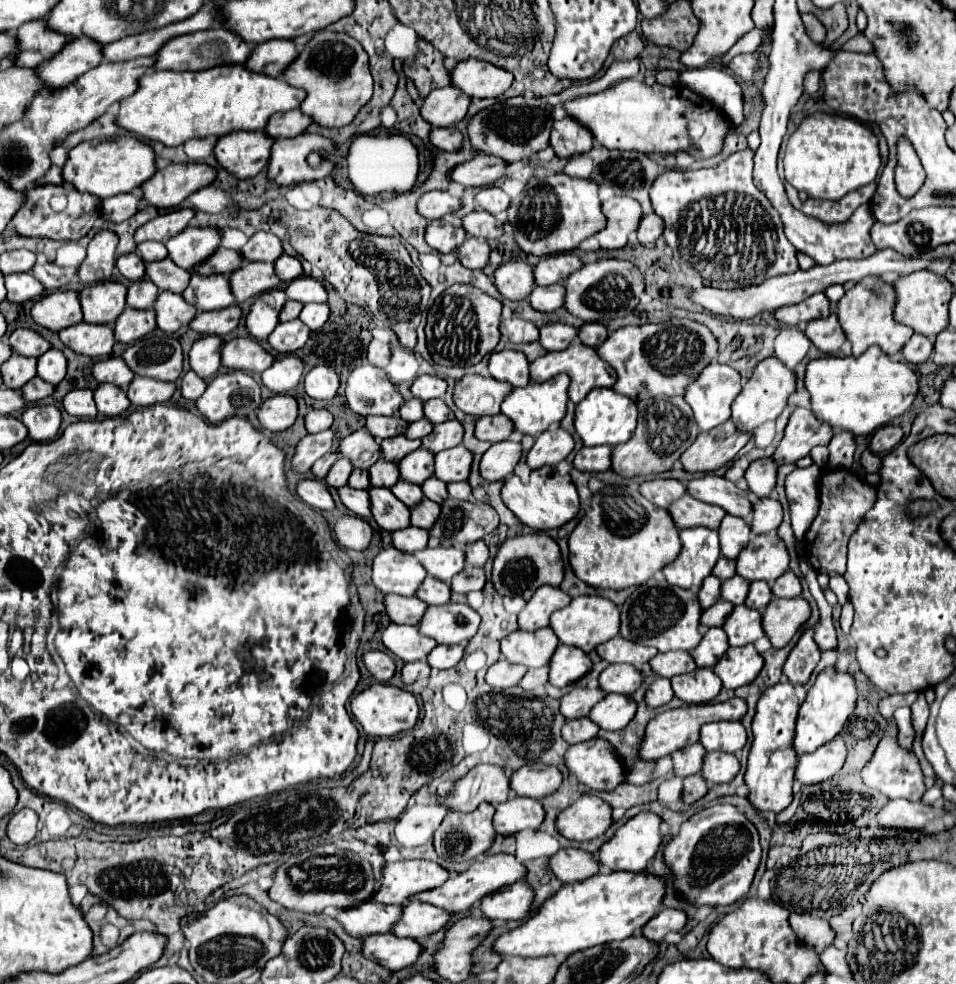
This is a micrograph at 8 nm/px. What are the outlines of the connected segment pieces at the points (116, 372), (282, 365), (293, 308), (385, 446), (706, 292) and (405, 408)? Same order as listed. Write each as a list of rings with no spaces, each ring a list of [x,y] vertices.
[[[109,356],[105,360],[95,362],[93,376],[97,382],[109,382],[109,384],[115,384],[119,388],[127,388],[135,374],[125,364],[125,360],[121,356]]]
[[[289,354],[289,356],[285,356],[285,358],[275,360],[273,366],[263,372],[261,378],[263,378],[263,384],[265,384],[271,392],[275,392],[275,394],[285,394],[285,392],[293,390],[293,388],[299,384],[303,370],[305,370],[305,362],[303,362],[299,356]]]
[[[287,300],[285,306],[283,306],[283,312],[279,314],[279,320],[281,322],[287,322],[287,320],[295,320],[303,310],[303,304],[301,302],[295,302],[295,300]]]
[[[395,436],[395,438],[385,438],[381,442],[381,454],[389,462],[401,462],[411,450],[417,450],[421,446],[421,440],[411,440],[407,436]]]
[[[879,250],[869,258],[863,260],[837,260],[833,264],[827,266],[813,266],[811,270],[797,270],[793,274],[785,274],[785,276],[777,276],[777,278],[769,278],[757,286],[749,286],[749,288],[741,288],[741,290],[721,290],[721,288],[703,288],[703,290],[695,290],[691,292],[691,300],[701,304],[705,310],[719,314],[719,316],[727,316],[727,318],[735,318],[735,320],[747,320],[753,318],[757,314],[761,314],[763,310],[777,310],[781,306],[787,304],[797,304],[807,300],[809,296],[813,296],[815,292],[825,292],[829,286],[833,284],[843,284],[847,280],[859,280],[865,278],[867,274],[885,274],[885,272],[899,272],[899,274],[911,274],[917,270],[925,270],[927,268],[927,260],[909,260],[903,258],[901,254],[895,254],[895,250]]]
[[[413,398],[413,400],[409,400],[409,402],[405,402],[405,404],[401,406],[399,414],[401,414],[401,418],[403,418],[405,422],[421,420],[421,418],[423,418],[423,402],[417,400],[417,398]]]

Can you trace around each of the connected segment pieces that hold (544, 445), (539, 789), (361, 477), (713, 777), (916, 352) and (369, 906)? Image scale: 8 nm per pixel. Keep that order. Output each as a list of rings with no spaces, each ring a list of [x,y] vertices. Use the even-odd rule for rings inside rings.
[[[551,428],[537,436],[533,448],[527,454],[527,466],[541,468],[541,466],[557,466],[561,460],[569,456],[573,450],[575,440],[573,436],[563,428]]]
[[[527,764],[519,768],[511,776],[511,790],[517,796],[531,796],[531,798],[545,798],[553,794],[563,782],[563,774],[557,766],[543,766],[543,764]]]
[[[355,468],[355,470],[351,472],[349,484],[351,484],[351,488],[363,488],[363,490],[367,490],[367,486],[371,486],[371,482],[369,482],[369,472]]]
[[[715,750],[715,752],[709,752],[705,756],[701,776],[709,784],[723,784],[723,782],[731,782],[737,776],[739,768],[741,768],[741,764],[739,764],[735,754]]]
[[[913,334],[911,340],[903,348],[903,356],[911,364],[925,362],[931,356],[931,352],[933,352],[933,344],[923,334]]]
[[[363,902],[351,910],[339,910],[335,918],[345,926],[351,936],[367,938],[369,934],[389,932],[401,918],[403,906],[399,904],[381,904],[381,902]]]

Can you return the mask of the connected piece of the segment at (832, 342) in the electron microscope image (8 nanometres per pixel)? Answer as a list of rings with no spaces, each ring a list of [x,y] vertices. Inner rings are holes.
[[[831,314],[829,318],[823,318],[823,320],[809,322],[805,334],[813,342],[813,346],[817,346],[825,354],[837,354],[845,342],[845,332],[839,326],[835,314]]]

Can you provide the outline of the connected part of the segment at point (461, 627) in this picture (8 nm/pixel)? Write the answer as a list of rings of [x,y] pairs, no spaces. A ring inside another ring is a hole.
[[[469,604],[429,606],[419,630],[439,644],[467,644],[479,628],[479,614]]]

